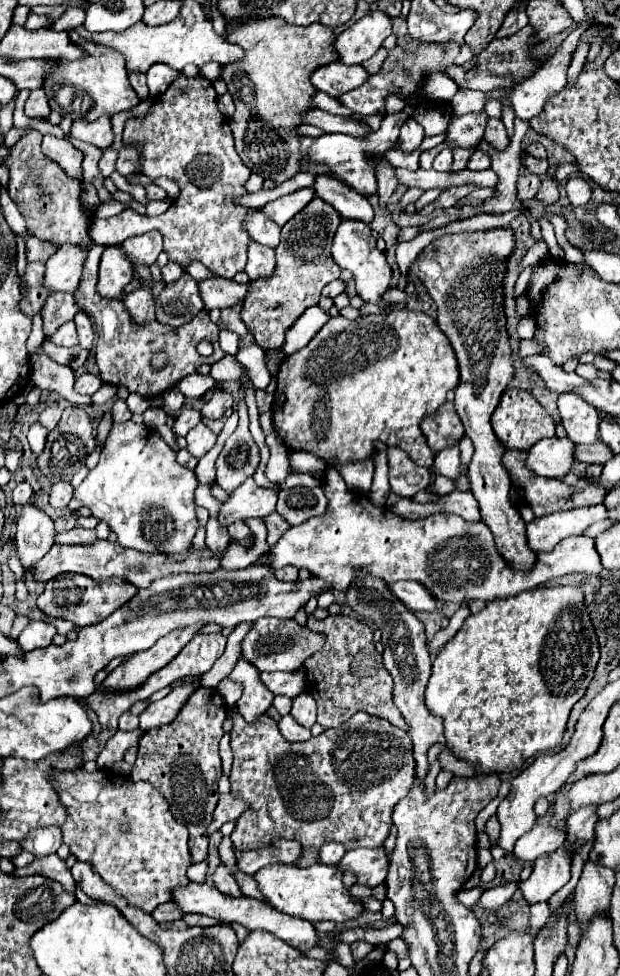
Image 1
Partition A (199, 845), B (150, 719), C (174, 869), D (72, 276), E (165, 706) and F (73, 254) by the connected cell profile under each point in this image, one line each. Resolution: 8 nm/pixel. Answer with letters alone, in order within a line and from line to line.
A
B E
C
D F

